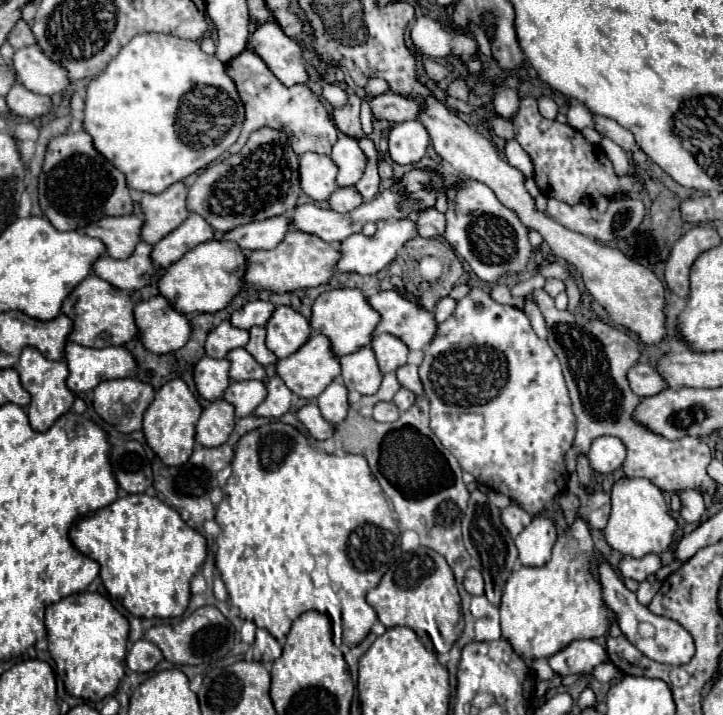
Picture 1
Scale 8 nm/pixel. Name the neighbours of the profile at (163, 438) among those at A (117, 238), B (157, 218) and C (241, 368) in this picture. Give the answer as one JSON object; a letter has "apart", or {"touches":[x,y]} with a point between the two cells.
{"A":"apart","B":"apart","C":"apart"}

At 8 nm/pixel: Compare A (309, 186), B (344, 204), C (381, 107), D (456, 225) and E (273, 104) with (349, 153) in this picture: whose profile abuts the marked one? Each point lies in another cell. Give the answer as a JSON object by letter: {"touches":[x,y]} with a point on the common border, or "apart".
{"A":{"touches":[338,170]},"B":{"touches":[346,186]},"C":"apart","D":"apart","E":{"touches":[334,143]}}

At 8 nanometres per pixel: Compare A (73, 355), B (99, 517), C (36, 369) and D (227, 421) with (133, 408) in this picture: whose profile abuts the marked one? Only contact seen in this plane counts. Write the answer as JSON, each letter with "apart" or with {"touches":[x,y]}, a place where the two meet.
{"A":{"touches":[111,379]},"B":"apart","C":"apart","D":"apart"}

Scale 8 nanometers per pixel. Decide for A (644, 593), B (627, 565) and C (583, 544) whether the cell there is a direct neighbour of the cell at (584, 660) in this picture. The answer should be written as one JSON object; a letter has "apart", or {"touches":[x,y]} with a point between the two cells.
{"A":"apart","B":"apart","C":{"touches":[570,643]}}

